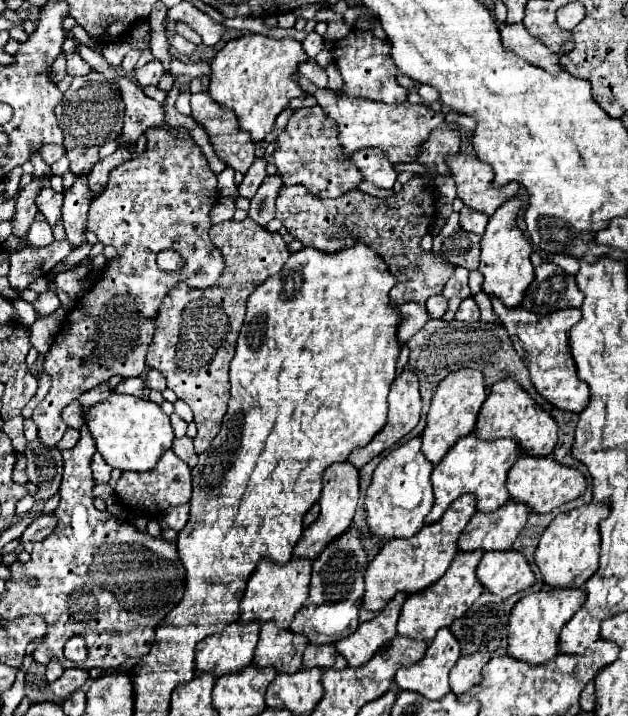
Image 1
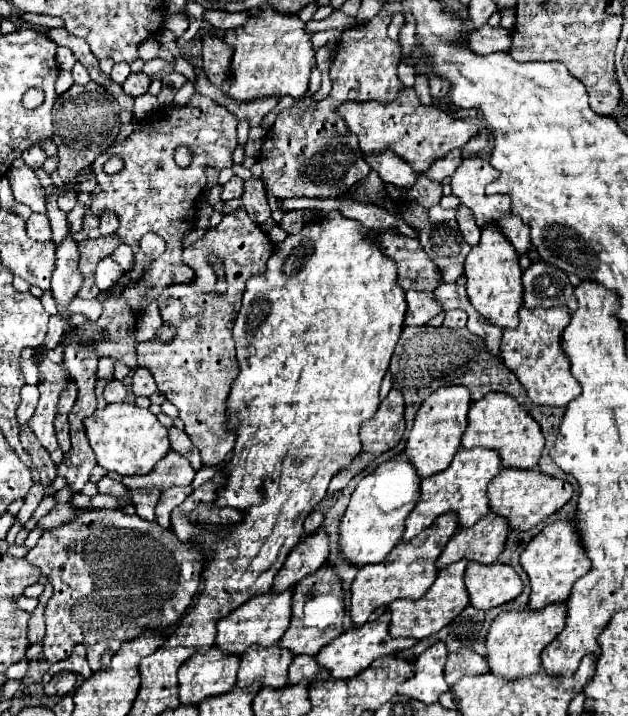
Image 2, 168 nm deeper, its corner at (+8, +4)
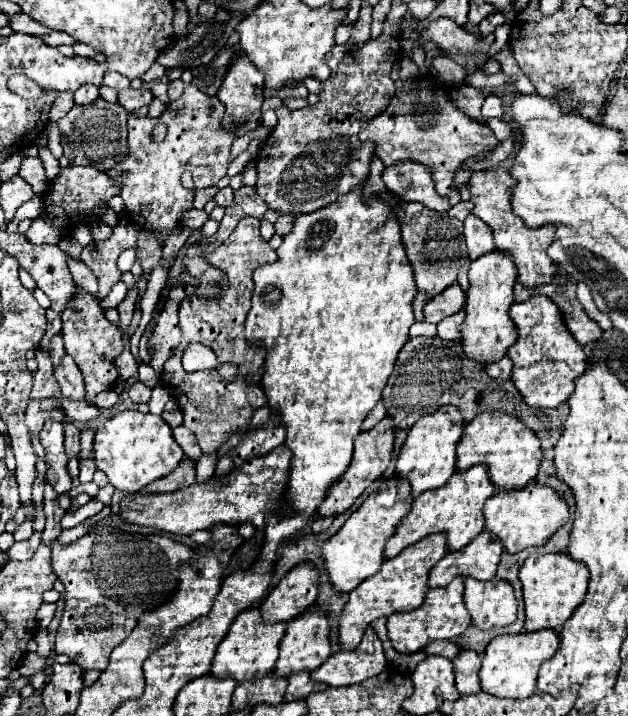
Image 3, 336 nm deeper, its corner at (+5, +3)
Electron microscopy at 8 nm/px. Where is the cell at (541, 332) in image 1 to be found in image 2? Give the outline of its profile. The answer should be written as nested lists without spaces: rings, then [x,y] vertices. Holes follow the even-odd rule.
[[[521,306],[519,325],[515,330],[503,330],[501,358],[505,366],[519,378],[531,402],[541,406],[567,406],[581,392],[579,382],[569,372],[569,360],[561,348],[561,332],[571,322],[567,306],[557,308],[525,308]]]

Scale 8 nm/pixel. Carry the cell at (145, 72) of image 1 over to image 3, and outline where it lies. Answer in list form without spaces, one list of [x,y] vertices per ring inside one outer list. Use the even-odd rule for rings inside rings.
[[[124,89],[118,91],[118,103],[128,111],[134,113],[146,105],[150,105],[152,93],[148,89]]]

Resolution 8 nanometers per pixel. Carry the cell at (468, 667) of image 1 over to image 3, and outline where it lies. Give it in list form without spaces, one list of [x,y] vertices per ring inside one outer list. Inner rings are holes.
[[[462,651],[454,661],[454,673],[456,673],[456,687],[460,695],[474,695],[480,691],[480,655],[474,651]]]

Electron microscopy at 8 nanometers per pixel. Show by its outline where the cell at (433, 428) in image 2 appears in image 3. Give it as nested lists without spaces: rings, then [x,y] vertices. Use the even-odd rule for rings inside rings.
[[[446,405],[434,411],[432,415],[424,415],[416,421],[416,425],[408,431],[408,437],[398,453],[396,461],[396,477],[404,477],[410,481],[412,495],[418,497],[428,489],[442,487],[452,473],[456,471],[456,445],[462,437],[464,423],[458,407]]]

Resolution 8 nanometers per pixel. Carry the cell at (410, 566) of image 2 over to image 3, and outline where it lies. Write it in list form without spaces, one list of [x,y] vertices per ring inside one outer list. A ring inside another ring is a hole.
[[[440,533],[440,535],[428,535],[422,541],[414,543],[412,547],[406,547],[394,559],[384,561],[376,575],[372,575],[364,583],[360,583],[350,593],[350,599],[340,615],[340,629],[338,629],[340,647],[344,651],[350,651],[350,649],[354,651],[358,647],[358,643],[362,641],[366,627],[374,619],[388,617],[388,615],[400,613],[400,611],[412,611],[418,605],[422,605],[422,601],[428,593],[428,573],[446,553],[448,553],[446,551],[446,533]]]

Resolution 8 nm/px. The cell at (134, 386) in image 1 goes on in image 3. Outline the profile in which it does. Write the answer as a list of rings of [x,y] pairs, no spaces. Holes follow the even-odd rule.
[[[104,391],[104,393],[96,395],[96,399],[94,399],[94,405],[96,405],[98,409],[110,409],[110,407],[114,407],[116,403],[118,403],[118,395],[116,395],[114,391]]]

